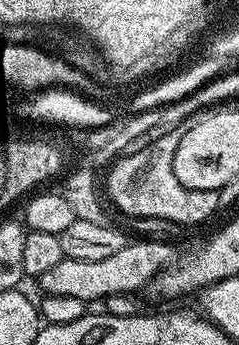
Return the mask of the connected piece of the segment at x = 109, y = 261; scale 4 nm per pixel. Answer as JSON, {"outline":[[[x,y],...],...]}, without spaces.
{"outline":[[[130,240],[123,247],[119,247],[119,251],[114,251],[107,259],[71,259],[66,257],[58,266],[51,267],[48,271],[43,271],[43,275],[39,279],[41,285],[40,292],[42,294],[50,293],[51,295],[72,295],[74,299],[83,299],[87,303],[104,302],[107,297],[115,295],[133,295],[144,290],[145,284],[154,277],[156,273],[161,273],[173,264],[175,260],[175,252],[165,241],[133,241]]]}

